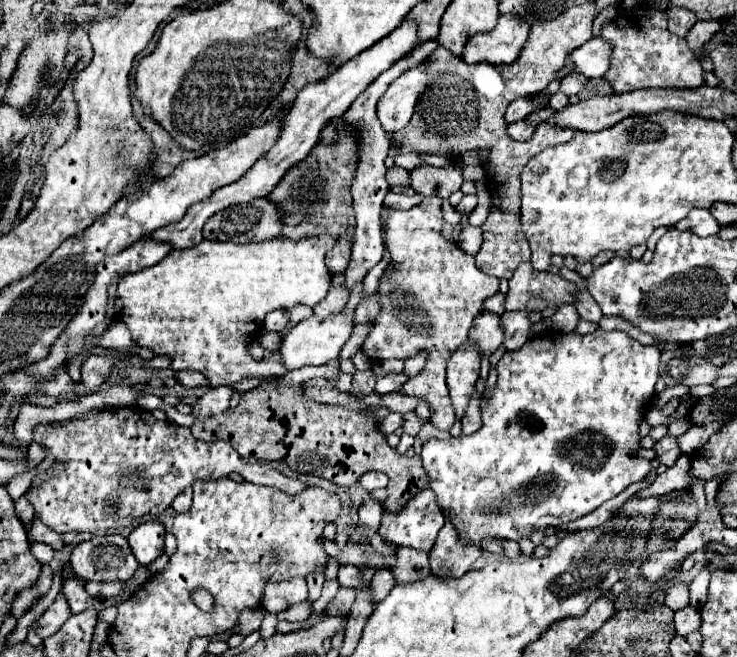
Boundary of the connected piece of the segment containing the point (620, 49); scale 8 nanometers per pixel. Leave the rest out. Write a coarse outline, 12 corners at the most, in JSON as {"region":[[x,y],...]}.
{"region":[[620,7],[600,37],[614,93],[704,83],[664,11]]}

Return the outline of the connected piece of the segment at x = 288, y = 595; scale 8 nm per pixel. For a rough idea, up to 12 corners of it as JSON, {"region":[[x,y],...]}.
{"region":[[300,577],[266,585],[262,607],[280,613],[308,597]]}

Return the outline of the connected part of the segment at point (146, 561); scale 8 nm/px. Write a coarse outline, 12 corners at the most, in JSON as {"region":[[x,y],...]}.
{"region":[[142,523],[128,535],[140,565],[164,553],[164,525]]}

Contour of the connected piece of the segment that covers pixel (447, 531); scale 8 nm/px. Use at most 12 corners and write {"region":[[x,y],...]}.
{"region":[[446,523],[430,549],[430,571],[458,579],[482,549],[462,549]]}

